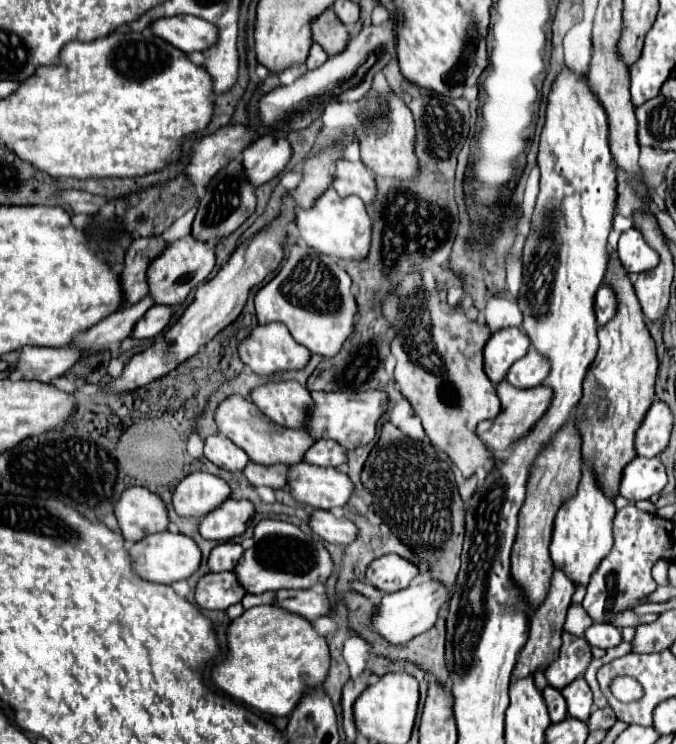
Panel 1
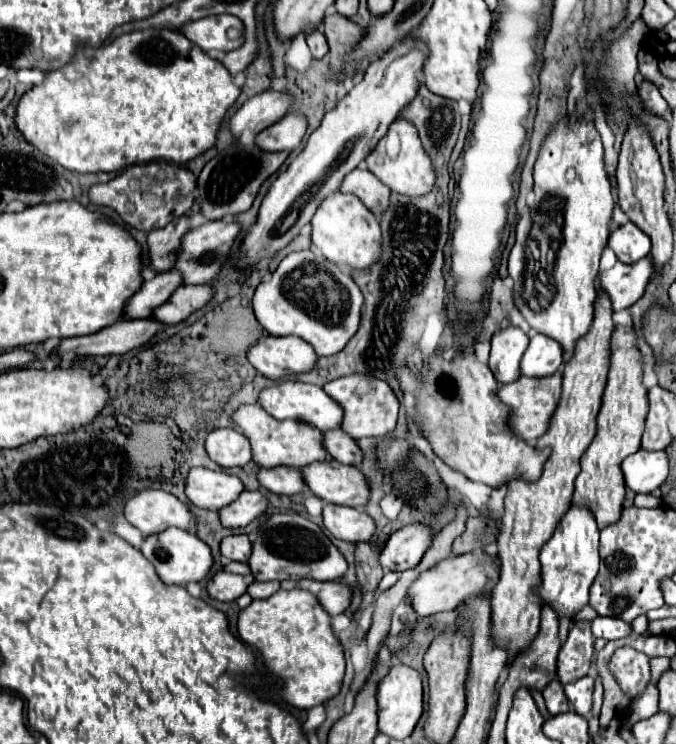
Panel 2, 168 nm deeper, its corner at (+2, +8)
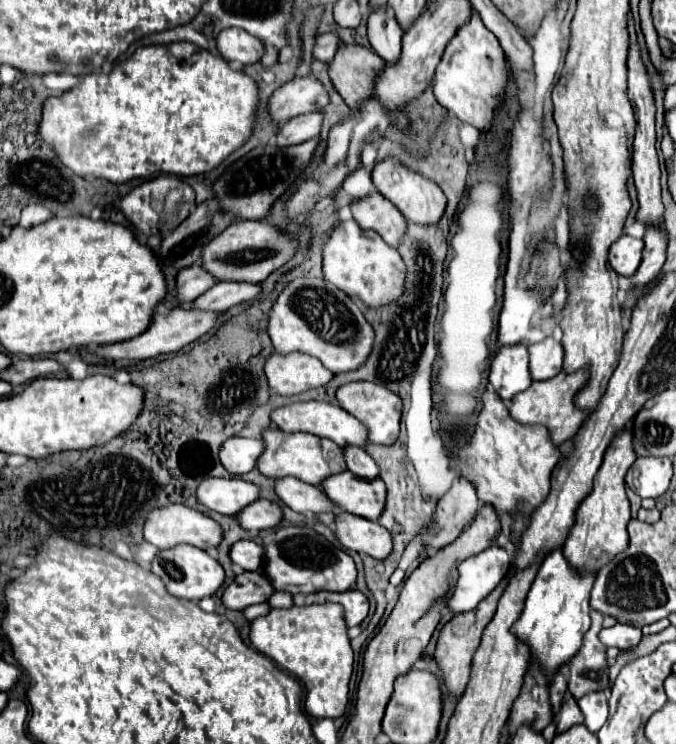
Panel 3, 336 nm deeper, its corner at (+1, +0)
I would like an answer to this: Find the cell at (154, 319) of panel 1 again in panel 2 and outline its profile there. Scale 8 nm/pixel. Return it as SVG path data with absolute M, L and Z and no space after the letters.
M210 284L198 286L180 286L166 304L154 310L152 318L164 324L184 322L196 310L202 310L214 298L214 290Z

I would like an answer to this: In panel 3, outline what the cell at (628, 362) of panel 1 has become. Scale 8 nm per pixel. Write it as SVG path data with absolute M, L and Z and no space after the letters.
M631 422L621 428L621 432L615 434L613 442L609 444L603 462L595 474L593 490L583 498L575 512L575 524L569 530L569 536L565 540L565 558L573 562L573 566L593 566L593 570L599 570L613 554L619 554L629 544L627 538L627 522L629 522L629 500L625 494L625 474L635 462L635 448L633 448L633 432Z

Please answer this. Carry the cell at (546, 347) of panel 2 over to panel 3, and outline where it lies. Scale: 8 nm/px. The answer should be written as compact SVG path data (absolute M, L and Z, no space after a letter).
M551 336L529 346L529 372L533 380L549 380L561 372L563 346Z

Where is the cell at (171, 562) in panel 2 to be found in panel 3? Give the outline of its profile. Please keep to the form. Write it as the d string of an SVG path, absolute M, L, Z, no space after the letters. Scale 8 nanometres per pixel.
M177 544L177 546L169 548L169 550L161 550L153 558L151 572L157 574L165 582L169 594L173 594L177 598L193 600L193 602L197 602L197 600L201 600L205 596L215 594L217 588L225 580L225 572L223 572L221 564L215 558L211 558L205 550L189 546L189 544Z

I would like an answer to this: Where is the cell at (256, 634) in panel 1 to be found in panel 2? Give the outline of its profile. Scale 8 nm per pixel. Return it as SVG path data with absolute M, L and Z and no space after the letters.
M278 590L266 600L252 600L238 616L238 634L254 646L282 686L282 698L296 708L312 708L334 698L344 680L344 648L334 636L330 614L308 590Z

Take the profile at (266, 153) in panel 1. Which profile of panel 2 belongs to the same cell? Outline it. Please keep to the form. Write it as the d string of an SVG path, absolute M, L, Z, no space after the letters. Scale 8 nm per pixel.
M286 114L282 120L262 130L256 136L256 144L270 152L294 150L302 142L306 128L308 128L308 122L302 114Z

